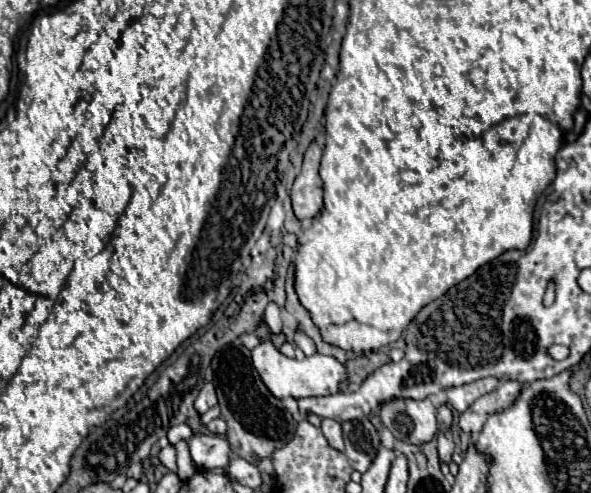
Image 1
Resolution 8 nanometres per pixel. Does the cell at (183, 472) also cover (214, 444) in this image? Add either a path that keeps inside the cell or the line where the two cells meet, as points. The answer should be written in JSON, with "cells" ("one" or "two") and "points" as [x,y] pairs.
{"cells":"two","points":[[186,440],[186,443],[188,444],[190,450],[190,455],[193,459],[193,464],[195,464],[195,466],[197,466],[198,469]]}

